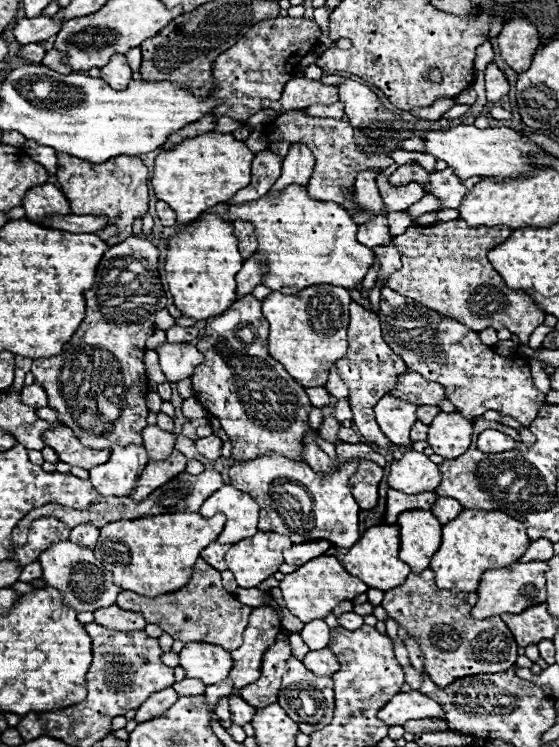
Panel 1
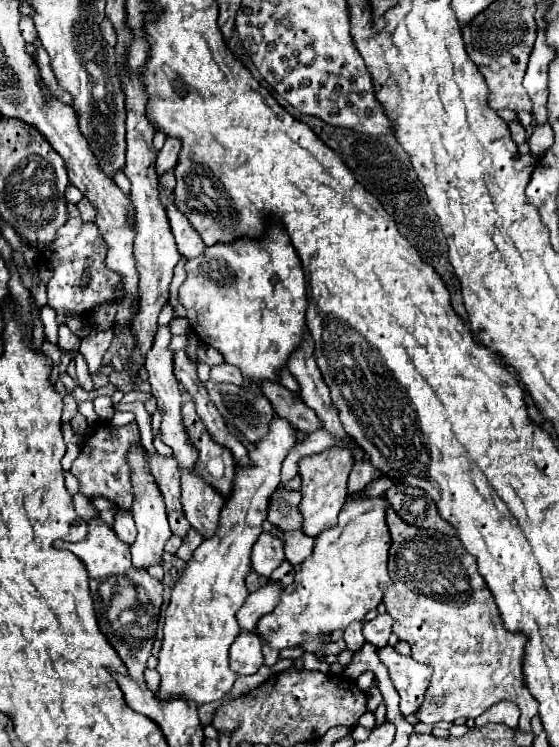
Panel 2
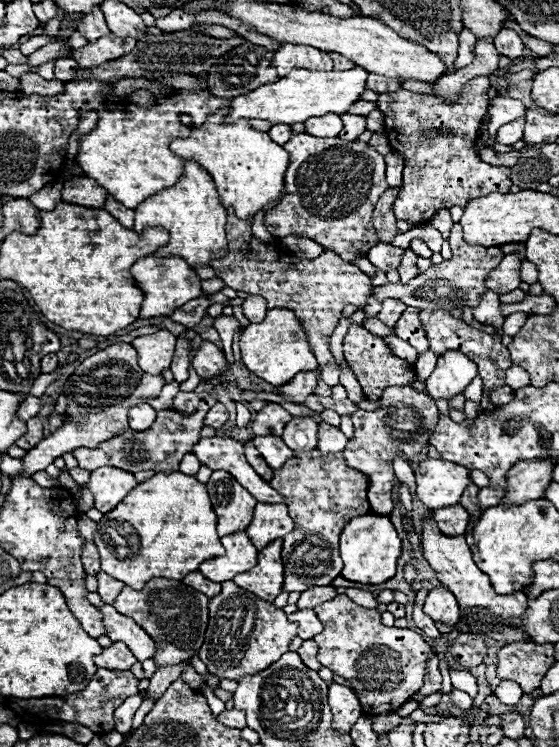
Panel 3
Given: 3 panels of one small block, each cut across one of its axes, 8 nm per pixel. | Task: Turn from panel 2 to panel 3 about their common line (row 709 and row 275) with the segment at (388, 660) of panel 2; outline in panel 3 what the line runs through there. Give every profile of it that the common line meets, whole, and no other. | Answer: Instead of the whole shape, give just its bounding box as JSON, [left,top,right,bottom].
[398,250,420,284]

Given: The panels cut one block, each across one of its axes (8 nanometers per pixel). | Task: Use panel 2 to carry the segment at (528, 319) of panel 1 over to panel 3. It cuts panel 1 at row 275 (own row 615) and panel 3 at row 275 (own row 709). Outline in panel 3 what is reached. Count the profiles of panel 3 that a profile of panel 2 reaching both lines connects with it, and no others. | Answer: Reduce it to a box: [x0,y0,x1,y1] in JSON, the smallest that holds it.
[374,224,538,312]

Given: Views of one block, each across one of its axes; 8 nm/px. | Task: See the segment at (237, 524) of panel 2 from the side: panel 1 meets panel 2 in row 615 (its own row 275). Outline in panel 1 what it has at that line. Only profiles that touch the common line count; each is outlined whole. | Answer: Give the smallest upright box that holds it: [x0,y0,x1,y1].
[164,214,242,320]

